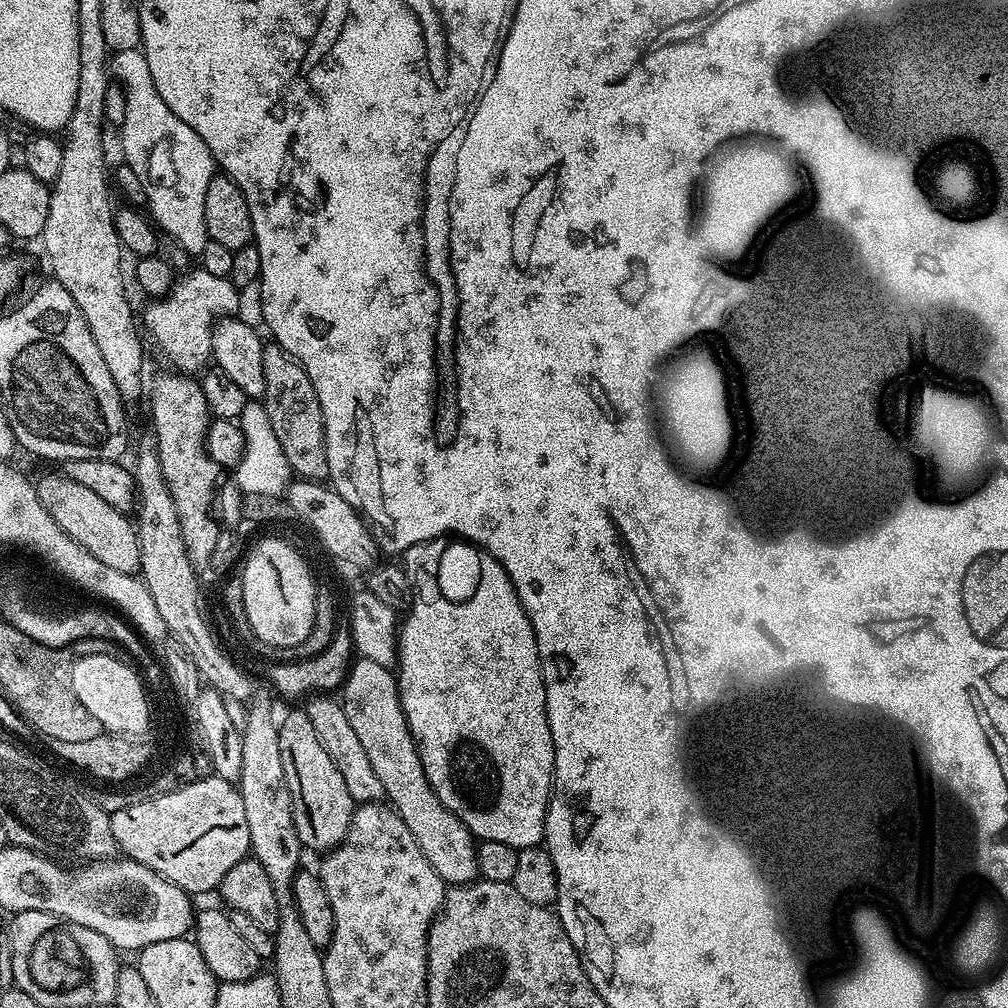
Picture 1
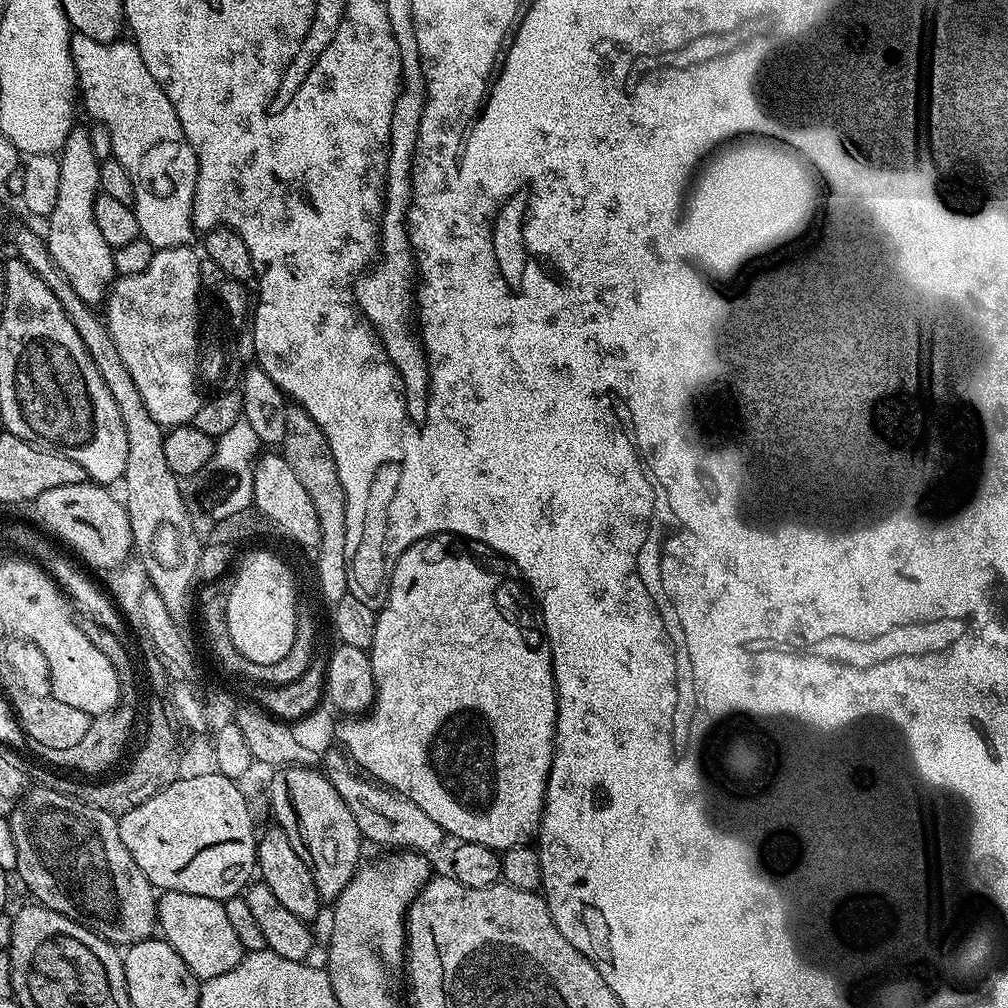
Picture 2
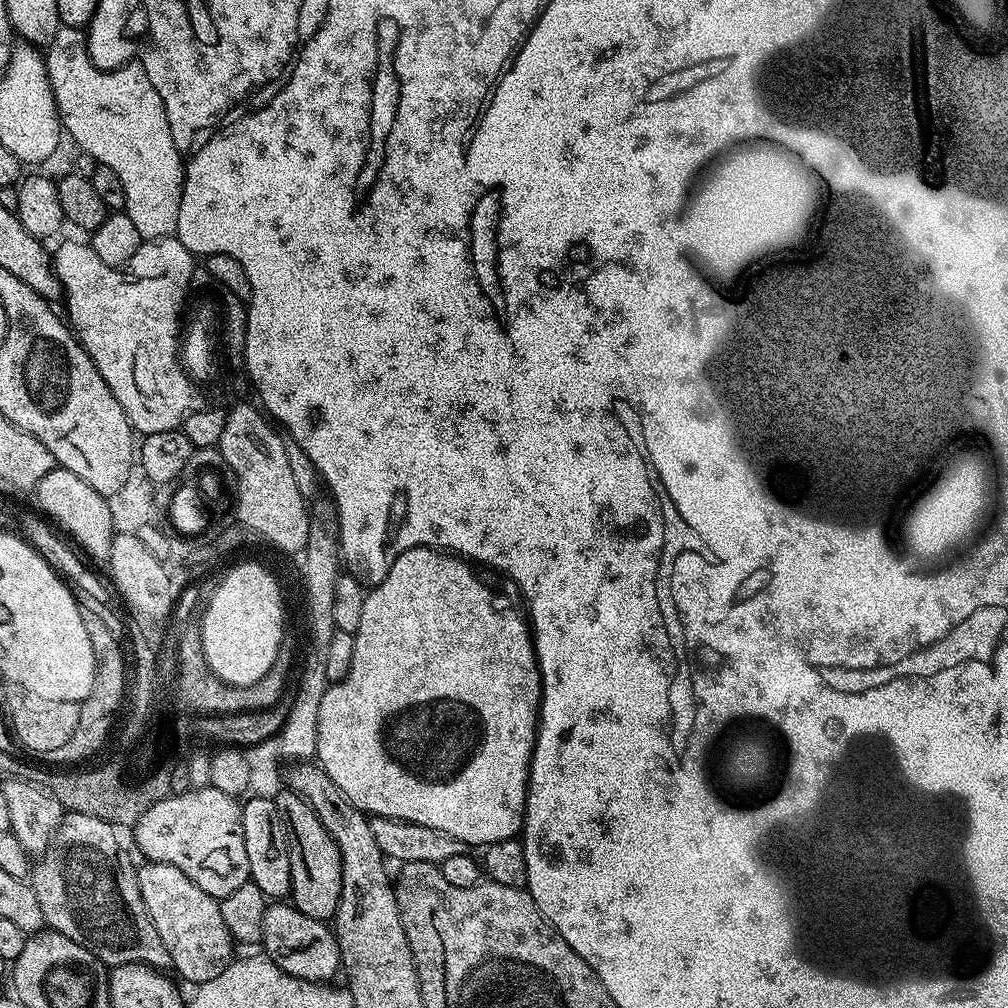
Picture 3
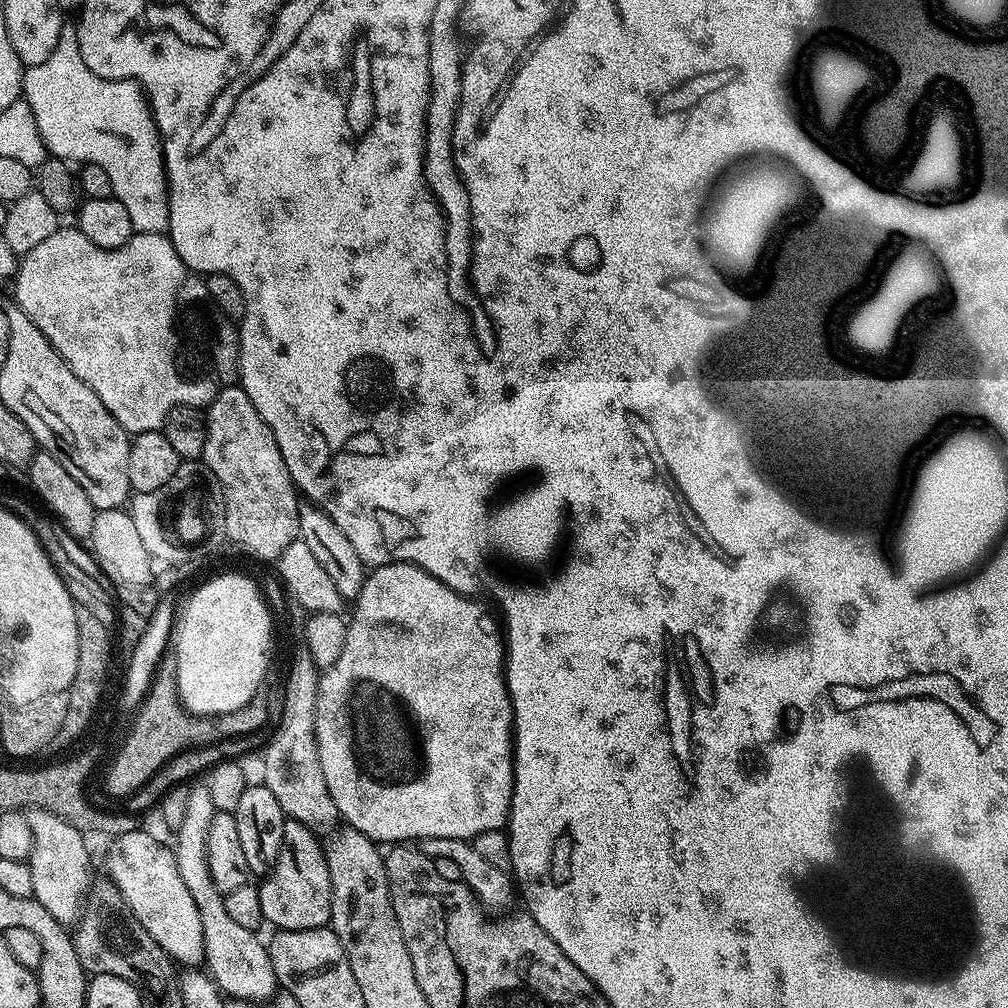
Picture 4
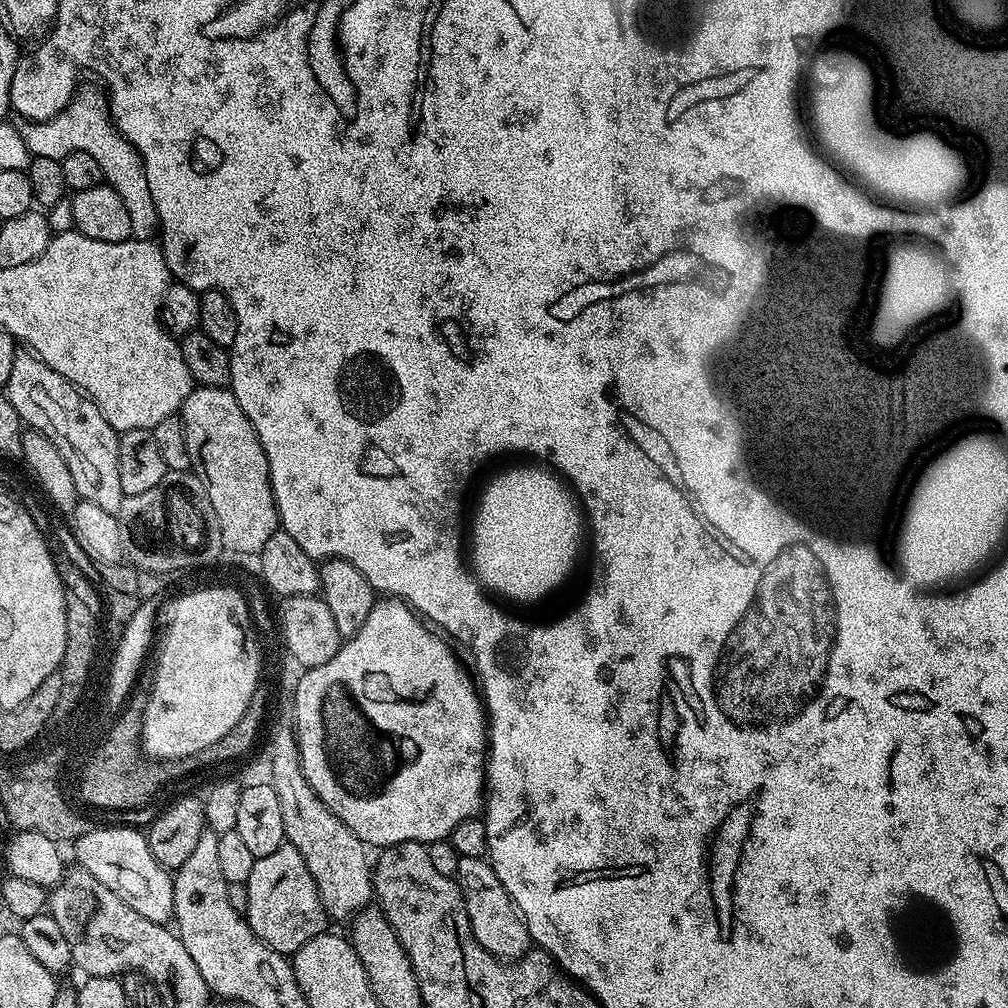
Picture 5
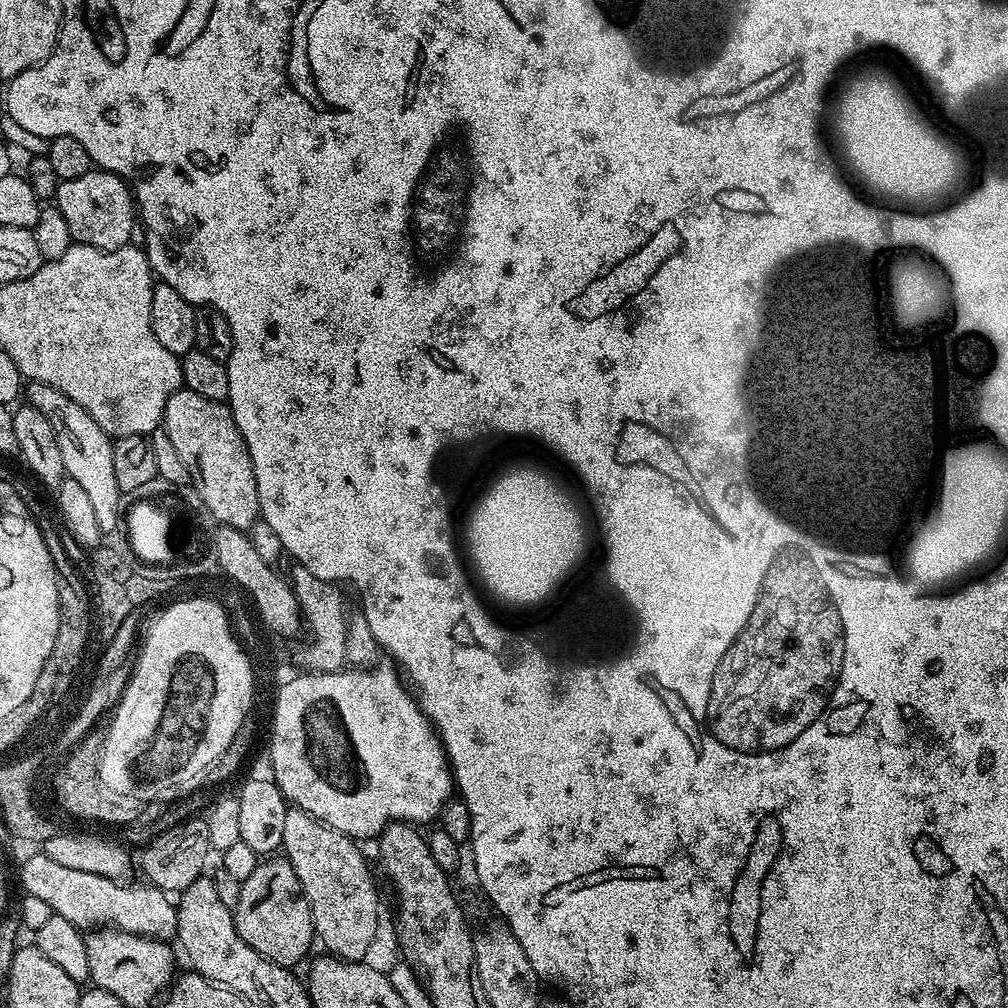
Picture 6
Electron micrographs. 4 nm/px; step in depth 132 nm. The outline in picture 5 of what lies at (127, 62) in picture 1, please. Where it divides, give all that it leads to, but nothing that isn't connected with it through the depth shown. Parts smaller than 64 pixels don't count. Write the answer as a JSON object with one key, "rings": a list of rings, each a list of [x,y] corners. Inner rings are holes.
{"rings":[[[99,87],[83,88],[73,95],[68,105],[54,118],[21,123],[19,129],[22,138],[33,156],[62,161],[76,151],[90,154],[101,167],[103,179],[120,195],[122,202],[126,202],[132,236],[137,240],[152,240],[160,231],[160,219],[154,198],[150,198],[150,182],[146,182],[142,158],[136,147],[117,132],[112,113],[108,111],[105,93]]]}

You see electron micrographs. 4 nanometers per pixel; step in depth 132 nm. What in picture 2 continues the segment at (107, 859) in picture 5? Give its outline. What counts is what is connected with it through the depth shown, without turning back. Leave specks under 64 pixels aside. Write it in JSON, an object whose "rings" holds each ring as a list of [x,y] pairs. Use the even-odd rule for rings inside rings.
{"rings":[[[164,892],[156,905],[156,919],[163,939],[167,940],[170,946],[174,946],[174,950],[178,950],[182,962],[190,966],[196,979],[201,982],[218,974],[226,974],[226,970],[234,970],[240,957],[245,955],[244,948],[238,942],[238,934],[234,934],[226,918],[223,903],[214,898],[202,898],[198,894]]]}

